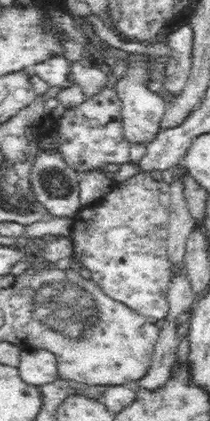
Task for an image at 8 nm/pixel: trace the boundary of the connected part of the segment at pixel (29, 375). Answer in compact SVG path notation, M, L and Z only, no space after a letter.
M24 349L17 367L25 384L40 387L59 380L56 357L47 350Z

